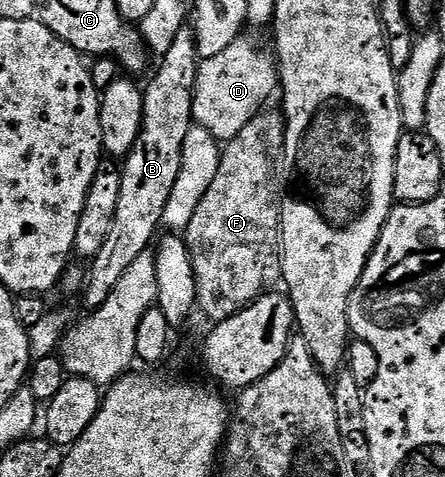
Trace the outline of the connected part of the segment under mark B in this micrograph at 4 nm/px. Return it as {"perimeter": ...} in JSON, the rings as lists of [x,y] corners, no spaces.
{"perimeter":[[[186,26],[178,30],[170,50],[162,53],[159,60],[156,77],[149,82],[148,88],[146,84],[143,89],[144,117],[140,133],[122,164],[122,194],[118,197],[114,226],[110,226],[110,235],[102,250],[91,257],[92,269],[87,269],[82,285],[82,297],[88,310],[100,308],[102,302],[110,298],[114,286],[118,286],[122,274],[126,274],[126,270],[130,270],[132,263],[138,259],[138,254],[153,247],[158,236],[156,231],[160,232],[164,223],[166,201],[170,198],[170,190],[174,190],[174,182],[182,166],[182,142],[186,142],[186,134],[194,127],[192,99],[202,63],[195,28]]]}

